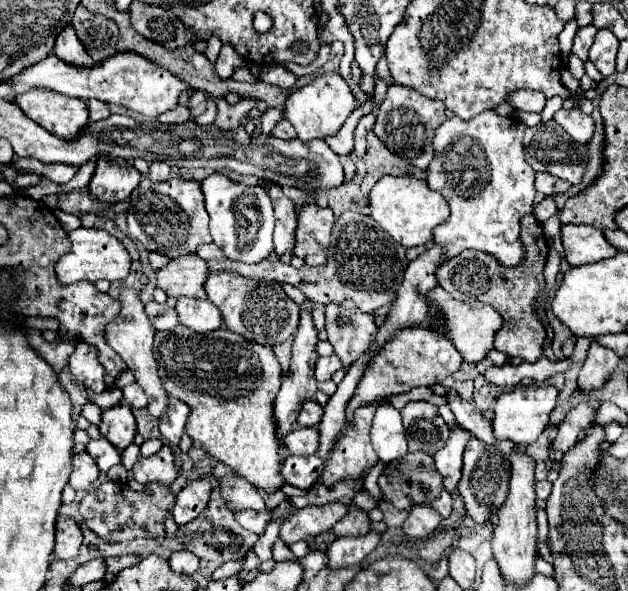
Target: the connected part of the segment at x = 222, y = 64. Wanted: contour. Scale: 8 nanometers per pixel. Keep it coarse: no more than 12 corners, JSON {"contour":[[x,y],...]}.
{"contour":[[223,43],[215,61],[219,77],[231,77],[243,65],[243,57],[231,43]]}

